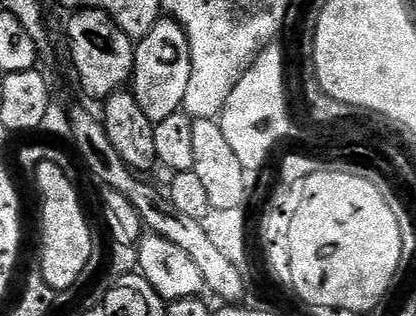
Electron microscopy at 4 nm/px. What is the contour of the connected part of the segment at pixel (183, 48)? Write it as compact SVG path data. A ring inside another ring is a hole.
M170 17L158 19L147 37L136 40L133 52L131 90L143 108L143 113L154 125L182 110L181 102L187 97L187 85L191 81L191 49L187 33L177 20Z

